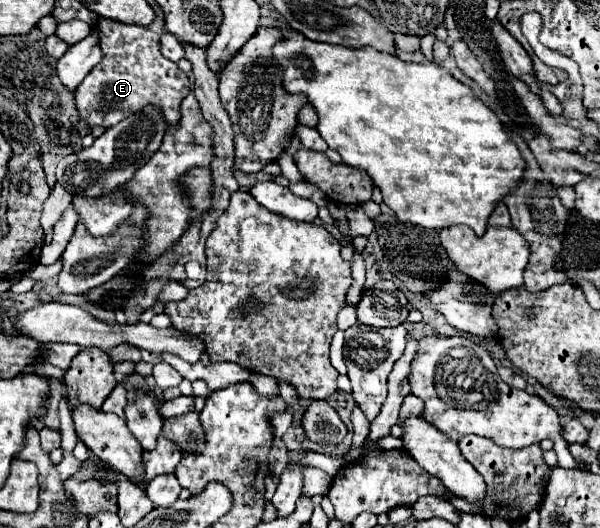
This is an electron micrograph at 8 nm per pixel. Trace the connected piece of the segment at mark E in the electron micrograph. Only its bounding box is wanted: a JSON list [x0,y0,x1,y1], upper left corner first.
[73,19,189,129]

